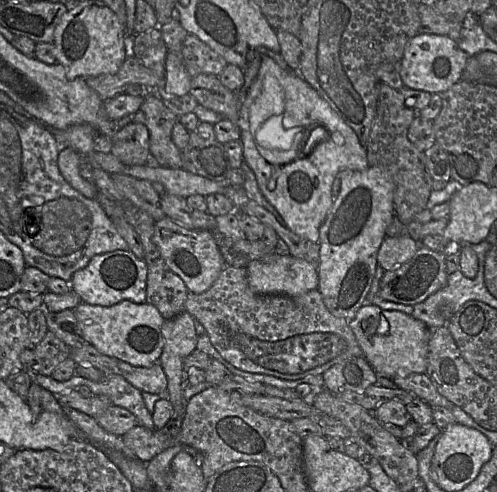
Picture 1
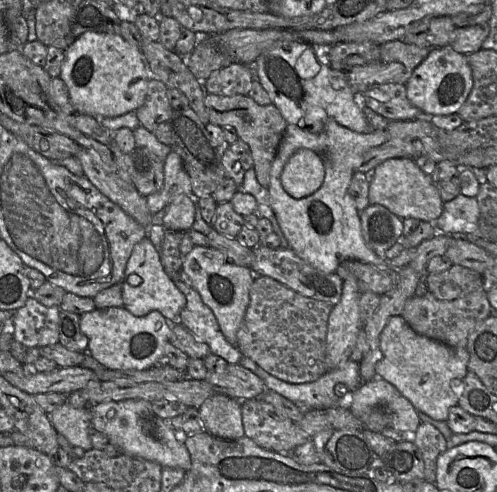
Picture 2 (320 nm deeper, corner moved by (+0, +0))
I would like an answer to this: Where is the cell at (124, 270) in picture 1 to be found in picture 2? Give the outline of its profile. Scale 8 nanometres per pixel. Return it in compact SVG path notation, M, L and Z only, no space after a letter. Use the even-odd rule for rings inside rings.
M147 237L133 248L121 285L123 307L136 317L145 316L151 311L158 311L168 322L180 323L179 316L185 308L186 297L164 271L160 255Z

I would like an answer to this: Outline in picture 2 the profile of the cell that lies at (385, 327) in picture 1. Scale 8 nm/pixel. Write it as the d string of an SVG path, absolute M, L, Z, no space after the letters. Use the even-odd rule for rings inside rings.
M401 315L391 316L380 335L381 358L376 363L376 377L393 385L416 410L437 421L446 421L449 409L458 404L460 386L468 371L469 353L466 348L450 347L415 332Z

